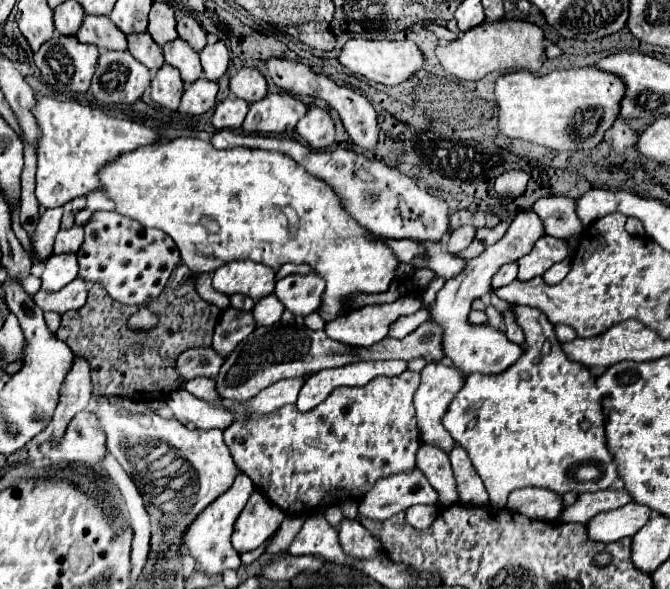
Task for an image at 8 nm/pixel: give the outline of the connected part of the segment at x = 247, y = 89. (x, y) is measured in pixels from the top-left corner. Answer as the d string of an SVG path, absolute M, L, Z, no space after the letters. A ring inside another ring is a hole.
M244 66L238 72L234 72L230 76L230 92L236 98L246 100L248 104L258 102L260 98L266 96L268 88L266 88L266 78L260 74L258 68L254 66Z

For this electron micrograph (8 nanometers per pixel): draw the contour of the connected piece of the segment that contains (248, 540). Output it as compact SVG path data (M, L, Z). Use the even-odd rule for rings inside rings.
M254 490L254 494L250 496L248 504L244 506L234 524L232 546L238 552L258 548L266 542L266 538L270 538L278 530L284 516L286 514L280 512L280 508L276 508L268 498Z

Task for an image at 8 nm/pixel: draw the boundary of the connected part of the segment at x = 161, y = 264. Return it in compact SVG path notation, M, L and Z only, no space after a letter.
M96 212L84 226L84 232L84 244L78 252L78 276L86 282L100 282L122 304L144 306L158 298L174 266L180 262L176 244L168 234L156 228L144 228L140 222L118 212Z

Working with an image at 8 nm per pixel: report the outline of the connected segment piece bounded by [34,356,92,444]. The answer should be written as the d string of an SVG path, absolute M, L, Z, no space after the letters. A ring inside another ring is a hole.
M76 356L76 360L72 362L70 372L66 374L66 384L62 386L60 392L60 402L56 406L54 418L48 424L48 428L44 432L40 432L34 442L40 444L48 438L62 438L68 422L78 414L85 410L88 406L90 396L92 396L92 384L90 384L90 366L82 356Z

